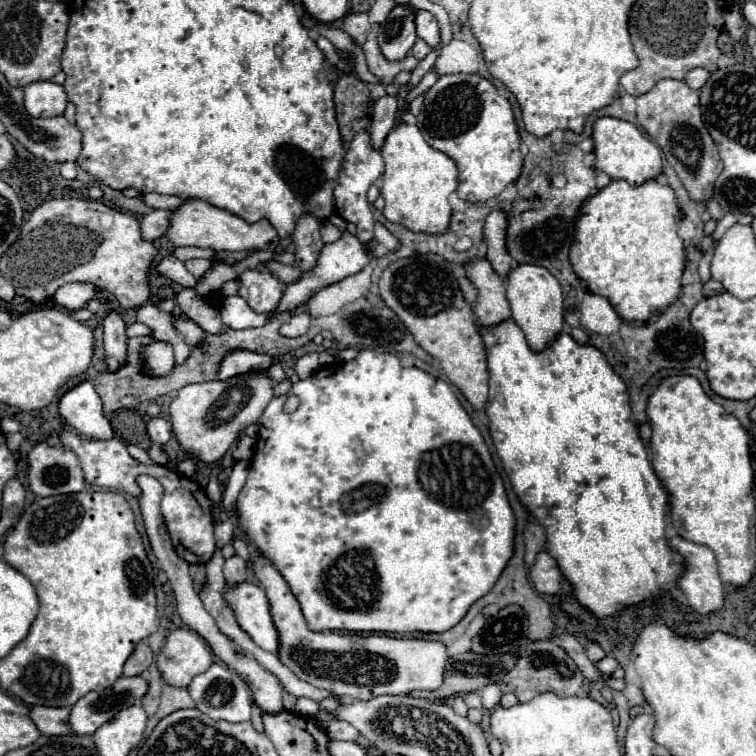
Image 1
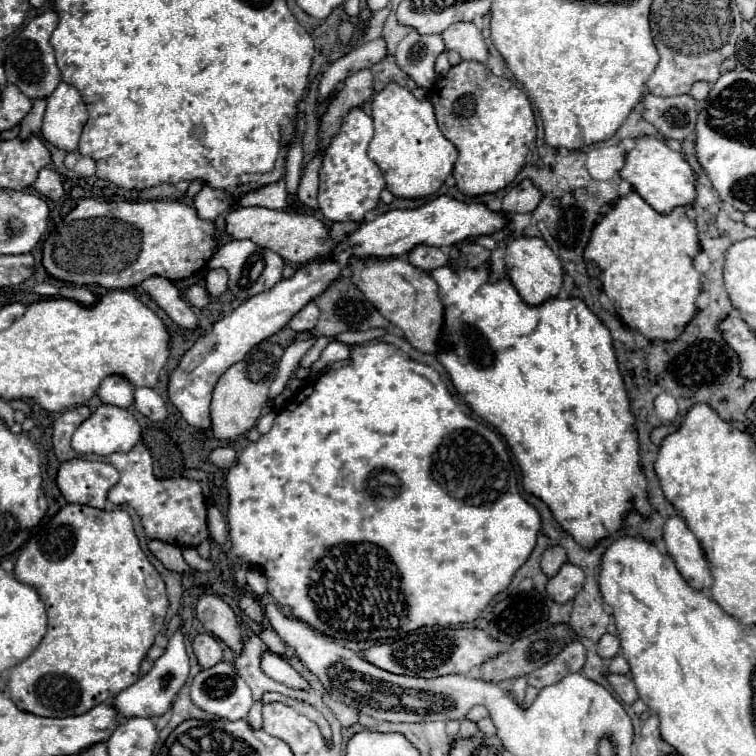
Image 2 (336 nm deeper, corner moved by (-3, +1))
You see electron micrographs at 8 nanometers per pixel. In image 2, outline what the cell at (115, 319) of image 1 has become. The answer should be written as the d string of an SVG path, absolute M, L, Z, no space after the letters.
M110 374L102 380L102 384L98 388L98 396L104 404L128 408L134 400L134 386L124 376Z

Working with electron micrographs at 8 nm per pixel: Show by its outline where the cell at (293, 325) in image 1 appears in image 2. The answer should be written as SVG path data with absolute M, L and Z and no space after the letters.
M310 302L308 306L304 306L304 308L290 320L288 326L290 326L294 332L310 332L310 330L316 326L318 316L320 316L318 306L316 306L314 302Z

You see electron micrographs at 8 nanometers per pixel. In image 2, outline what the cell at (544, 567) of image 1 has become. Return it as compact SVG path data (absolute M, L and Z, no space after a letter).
M566 562L566 564L558 570L558 574L548 580L546 592L548 592L548 596L550 596L554 602L564 604L564 602L572 600L572 598L580 592L582 584L584 584L584 572L582 572L582 568L578 568L578 566L574 566L574 564Z

